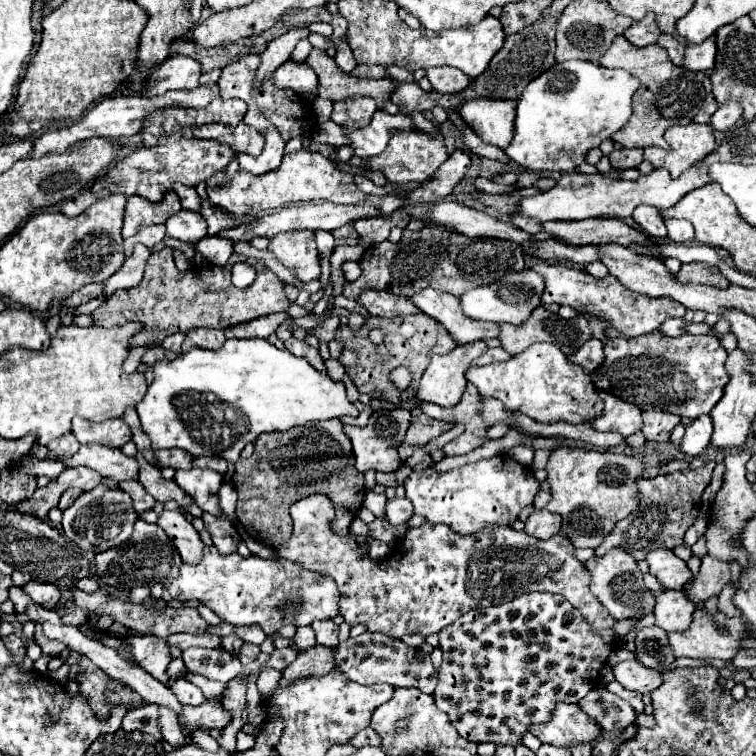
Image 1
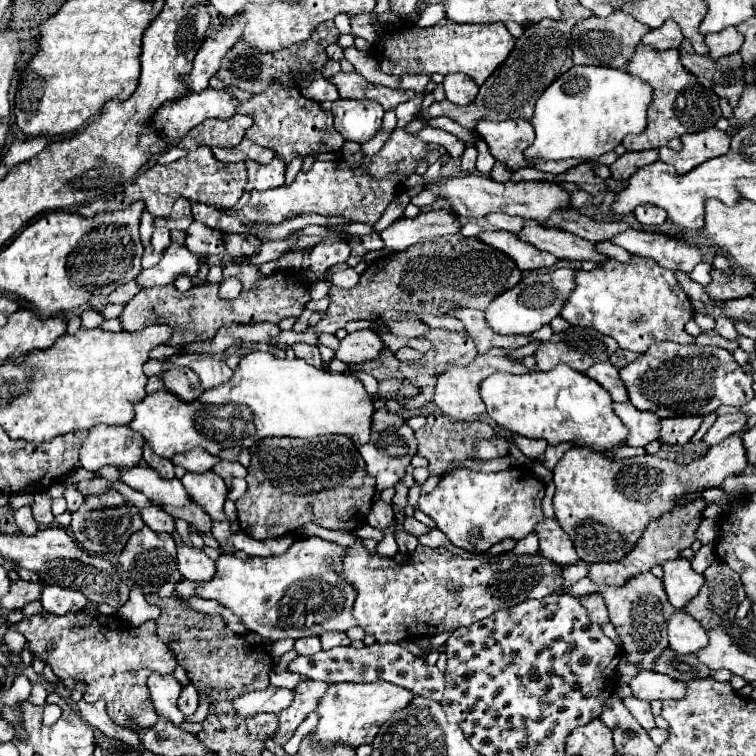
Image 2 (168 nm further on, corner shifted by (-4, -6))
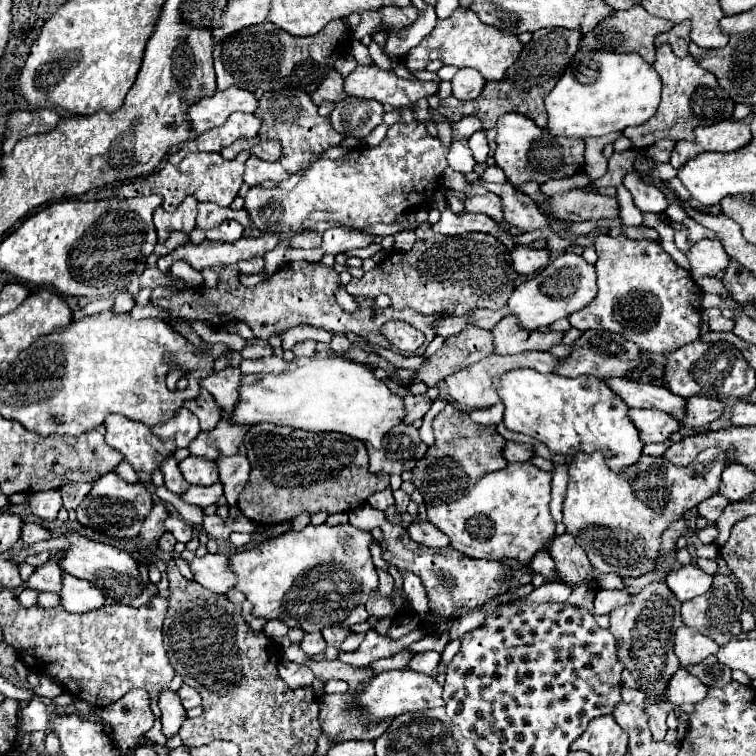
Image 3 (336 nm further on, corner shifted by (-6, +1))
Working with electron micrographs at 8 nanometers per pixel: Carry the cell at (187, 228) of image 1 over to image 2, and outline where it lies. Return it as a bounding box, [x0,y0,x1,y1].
[186,221,224,255]

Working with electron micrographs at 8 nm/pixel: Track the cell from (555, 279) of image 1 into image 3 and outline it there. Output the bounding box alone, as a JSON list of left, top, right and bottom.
[568,234,700,354]

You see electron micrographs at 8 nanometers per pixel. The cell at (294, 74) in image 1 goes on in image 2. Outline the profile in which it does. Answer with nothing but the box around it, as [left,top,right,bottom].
[302,73,340,103]

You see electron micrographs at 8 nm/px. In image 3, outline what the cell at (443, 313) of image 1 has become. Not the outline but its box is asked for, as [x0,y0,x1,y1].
[492,316,564,354]

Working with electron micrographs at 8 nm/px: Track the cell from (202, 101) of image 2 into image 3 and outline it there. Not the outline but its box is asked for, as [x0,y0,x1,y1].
[188,86,258,134]

